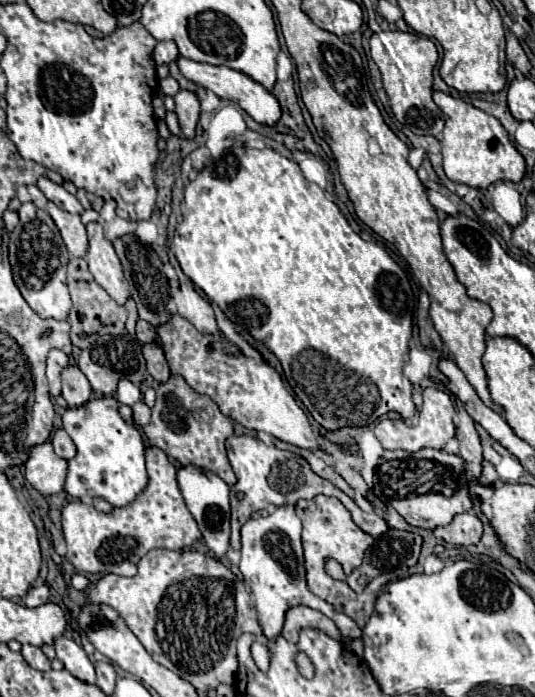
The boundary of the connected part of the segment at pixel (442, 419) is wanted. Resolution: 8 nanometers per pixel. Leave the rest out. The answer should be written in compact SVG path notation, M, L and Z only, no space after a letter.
M424 389L424 407L418 417L412 423L394 423L390 419L384 419L374 425L374 435L380 439L384 449L404 449L404 451L420 451L420 449L442 449L454 435L456 435L456 425L454 425L454 403L448 397L448 393L440 389Z

